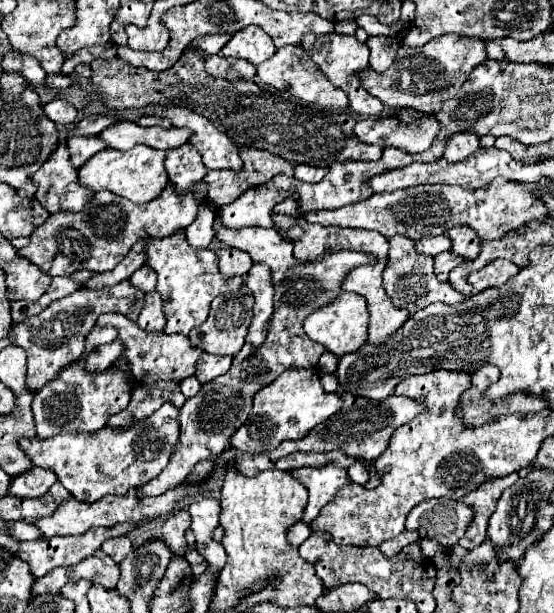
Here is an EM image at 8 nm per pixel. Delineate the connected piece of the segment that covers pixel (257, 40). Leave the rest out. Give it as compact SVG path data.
M250 25L250 27L234 33L230 43L222 49L224 57L246 59L254 65L260 65L274 53L276 53L276 47L272 43L272 37L268 37L268 33L264 33L256 25Z

